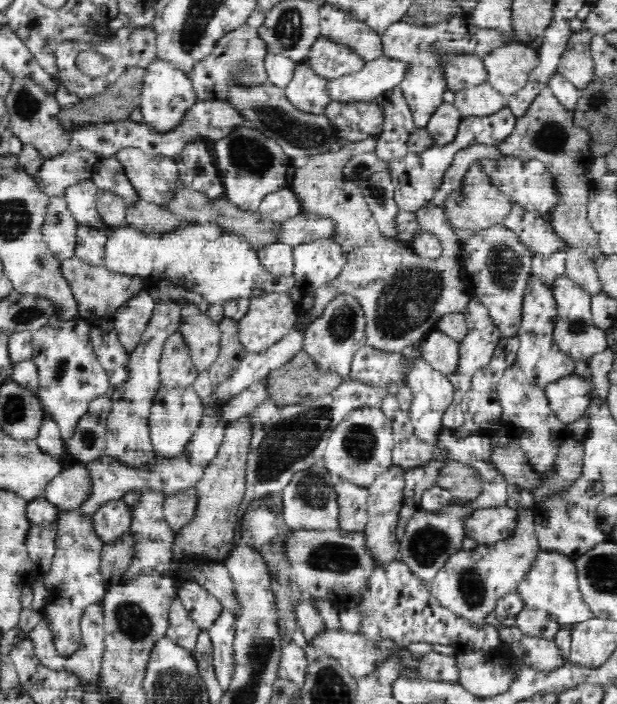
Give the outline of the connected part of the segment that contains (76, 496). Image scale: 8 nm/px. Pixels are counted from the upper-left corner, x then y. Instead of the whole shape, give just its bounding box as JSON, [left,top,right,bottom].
[42,461,89,511]

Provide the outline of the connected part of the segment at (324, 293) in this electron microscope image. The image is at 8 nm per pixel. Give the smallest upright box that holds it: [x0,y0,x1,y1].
[288,138,472,352]

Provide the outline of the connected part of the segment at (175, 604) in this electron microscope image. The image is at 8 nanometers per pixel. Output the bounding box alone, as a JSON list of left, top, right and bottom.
[166,597,200,656]

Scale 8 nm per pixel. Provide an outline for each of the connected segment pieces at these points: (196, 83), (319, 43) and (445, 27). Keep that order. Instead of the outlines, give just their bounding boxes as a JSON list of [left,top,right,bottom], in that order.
[[187,25,267,101],[299,37,365,80],[381,14,518,128]]

